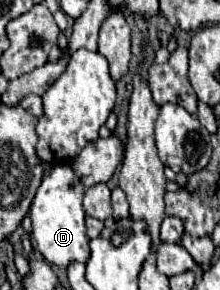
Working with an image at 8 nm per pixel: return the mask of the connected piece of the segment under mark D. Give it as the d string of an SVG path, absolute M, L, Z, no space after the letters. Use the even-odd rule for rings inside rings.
M55 165L51 169L51 173L43 177L43 183L39 185L33 203L31 203L29 217L33 221L33 238L37 241L36 250L53 265L67 267L73 261L85 263L89 259L89 237L85 233L85 211L83 211L83 205L81 205L83 193L85 193L85 185L75 175L73 167L71 165Z

